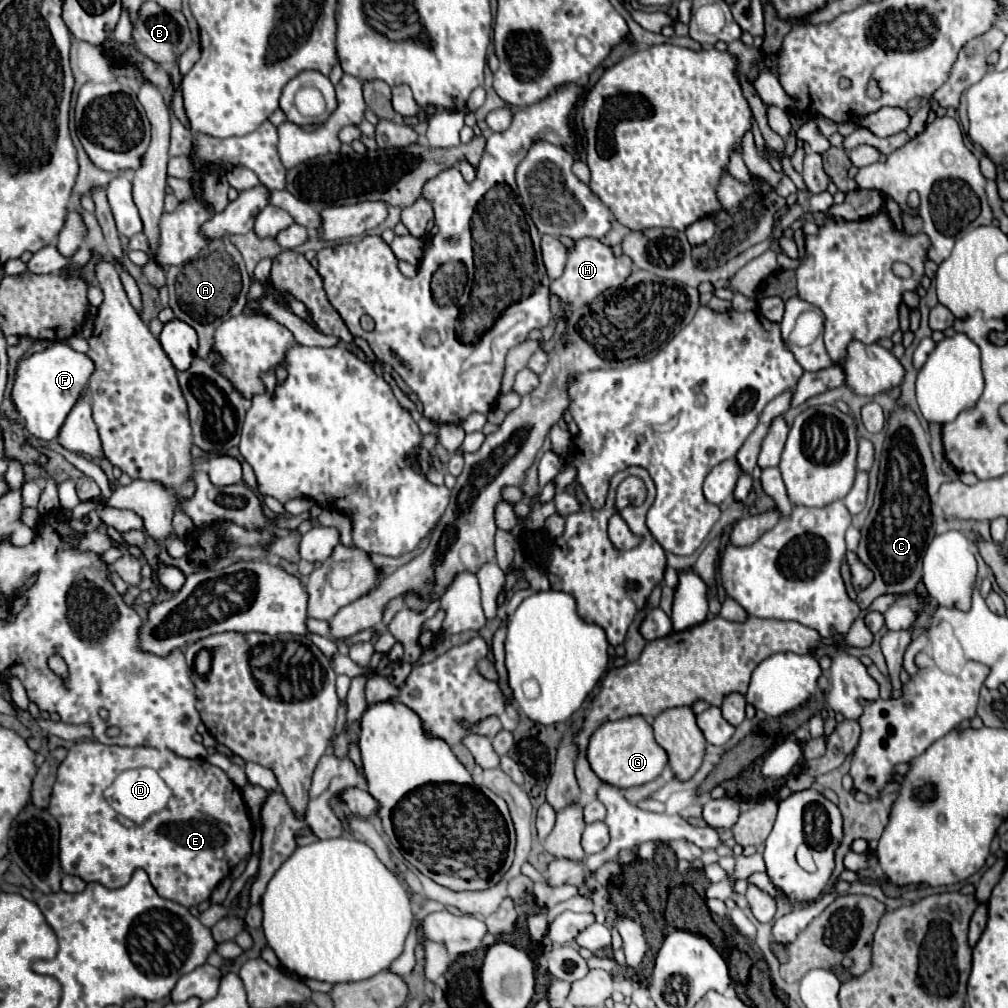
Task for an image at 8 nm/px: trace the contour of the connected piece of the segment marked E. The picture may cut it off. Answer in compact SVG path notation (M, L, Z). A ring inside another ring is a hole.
M99 741L75 743L63 763L59 765L57 779L51 793L49 813L61 825L59 837L59 859L61 867L69 875L77 875L85 881L97 881L109 889L117 889L129 883L135 869L145 869L155 891L183 907L197 907L201 901L207 901L213 889L229 875L229 871L239 863L251 857L251 839L253 839L253 821L249 819L247 805L243 801L241 789L221 771L205 759L185 759L169 749L155 747L119 747L103 745ZM137 765L149 765L157 769L161 779L167 779L167 785L173 789L173 797L167 809L151 815L141 825L125 819L115 813L109 803L103 799L103 789L113 783L117 773Z

